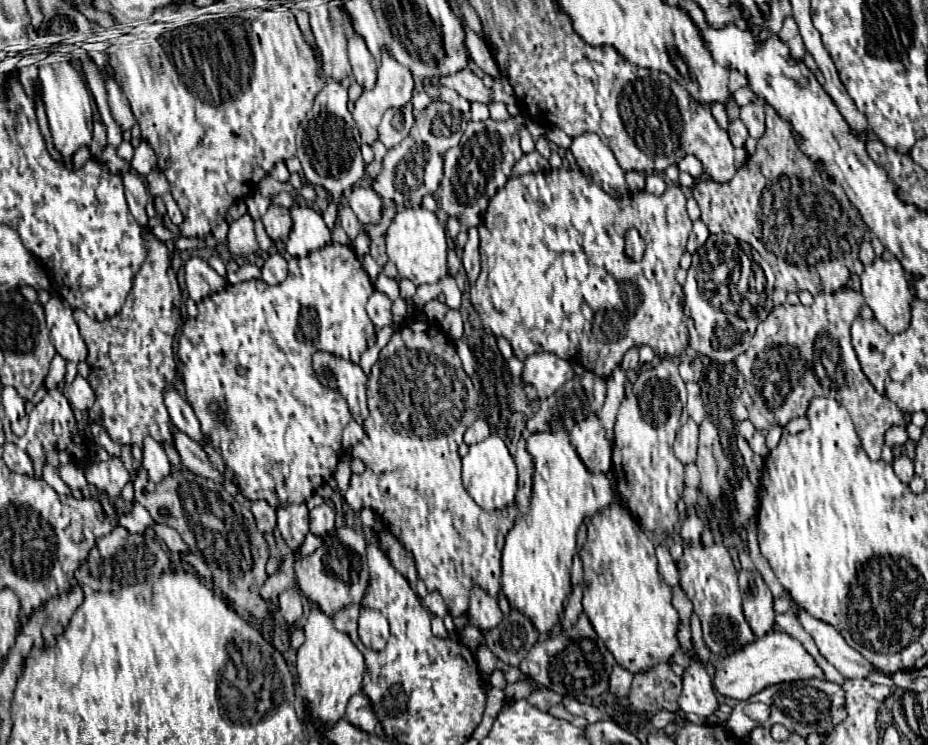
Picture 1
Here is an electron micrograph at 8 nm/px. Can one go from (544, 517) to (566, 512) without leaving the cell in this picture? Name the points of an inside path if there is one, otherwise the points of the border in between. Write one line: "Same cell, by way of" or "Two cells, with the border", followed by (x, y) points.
Same cell, by way of (553, 512)

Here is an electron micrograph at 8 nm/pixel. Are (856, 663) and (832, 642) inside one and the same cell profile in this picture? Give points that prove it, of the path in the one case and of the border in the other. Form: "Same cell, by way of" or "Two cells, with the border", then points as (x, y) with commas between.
Same cell, by way of (839, 658)

